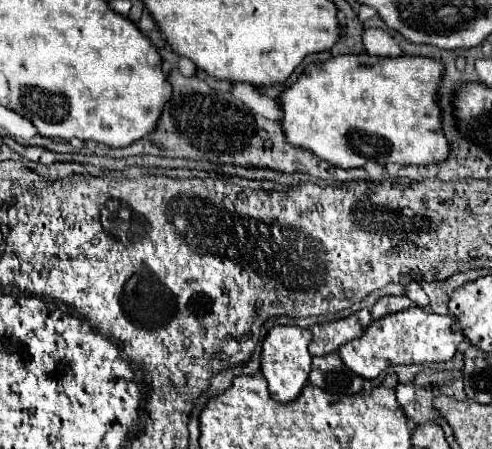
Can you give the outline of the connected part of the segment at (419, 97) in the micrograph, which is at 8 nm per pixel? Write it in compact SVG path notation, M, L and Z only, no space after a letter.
M367 52L351 54L351 56L337 56L325 64L319 64L319 70L317 70L317 64L308 65L299 76L299 80L289 90L285 90L281 94L281 108L285 110L285 118L281 120L281 124L283 124L283 130L287 134L287 140L293 146L301 146L305 150L311 150L315 156L319 156L319 158L323 158L329 164L339 166L339 168L361 168L369 160L375 160L379 164L389 164L389 162L393 162L393 164L439 164L451 154L451 142L445 138L445 132L441 132L441 108L439 108L439 98L437 98L437 90L439 90L443 76L445 76L445 66L433 58L417 58L417 56L377 58L377 56L371 56Z

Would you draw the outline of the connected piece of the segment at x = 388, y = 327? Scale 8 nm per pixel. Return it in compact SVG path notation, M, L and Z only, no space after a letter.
M407 308L403 312L387 314L379 320L371 320L369 328L355 340L343 344L337 352L345 366L363 378L377 378L391 364L423 364L423 362L447 362L453 358L457 344L465 340L461 330L453 330L455 318L425 312L421 308Z

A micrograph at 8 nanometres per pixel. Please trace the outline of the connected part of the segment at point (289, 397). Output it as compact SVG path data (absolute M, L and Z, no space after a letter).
M273 326L261 348L261 372L269 384L269 396L277 402L293 402L303 386L307 384L307 376L311 370L311 354L307 350L311 342L311 332L299 326Z

